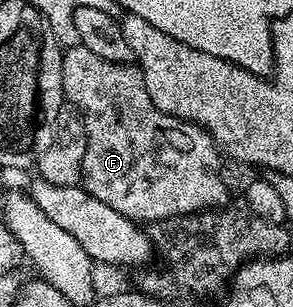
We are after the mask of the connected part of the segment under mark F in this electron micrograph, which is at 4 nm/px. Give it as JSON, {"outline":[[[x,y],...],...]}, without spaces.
{"outline":[[[79,45],[67,48],[61,54],[60,60],[62,61],[62,89],[65,100],[69,104],[73,103],[80,110],[81,117],[84,118],[82,130],[86,133],[86,153],[82,157],[82,169],[80,170],[84,190],[89,191],[94,197],[98,197],[98,201],[110,205],[110,209],[122,213],[140,225],[148,225],[144,223],[160,225],[166,219],[175,219],[177,215],[197,215],[199,211],[215,211],[229,202],[228,187],[224,184],[223,177],[220,176],[222,155],[216,144],[212,142],[211,135],[197,123],[189,123],[182,119],[176,119],[172,115],[166,115],[163,111],[157,111],[154,101],[150,101],[150,93],[146,89],[144,74],[141,73],[139,66],[132,63],[111,63],[98,57],[98,53],[90,53],[90,49]]]}

